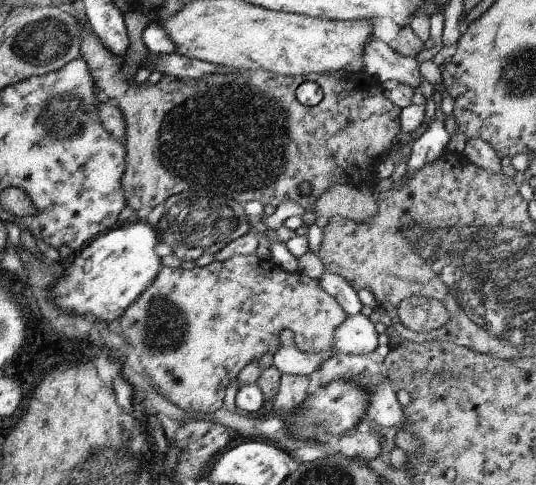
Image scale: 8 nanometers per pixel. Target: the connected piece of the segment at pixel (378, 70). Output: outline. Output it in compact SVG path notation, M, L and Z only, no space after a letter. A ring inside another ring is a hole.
M376 35L363 48L362 60L365 72L379 84L395 80L417 90L423 78L415 58L399 55Z

